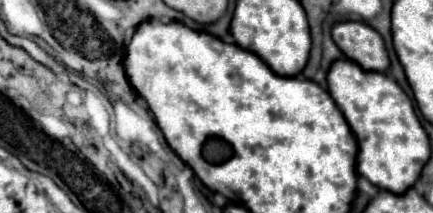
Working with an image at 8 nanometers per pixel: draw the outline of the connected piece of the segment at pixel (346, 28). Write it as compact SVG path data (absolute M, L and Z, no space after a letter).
M362 21L336 23L332 39L348 59L366 71L386 71L390 65L382 37Z

